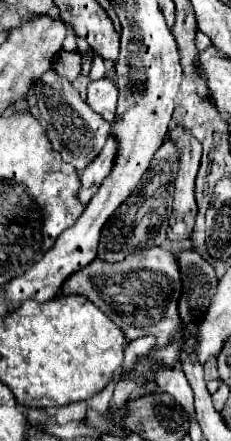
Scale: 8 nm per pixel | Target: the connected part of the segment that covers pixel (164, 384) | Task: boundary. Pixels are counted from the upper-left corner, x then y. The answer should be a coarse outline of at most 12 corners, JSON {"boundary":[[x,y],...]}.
{"boundary":[[180,367],[156,371],[156,383],[194,417],[192,389]]}

